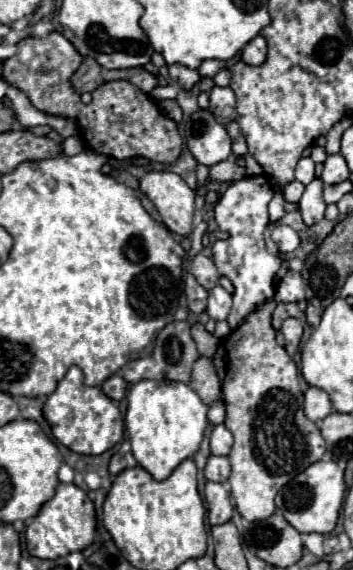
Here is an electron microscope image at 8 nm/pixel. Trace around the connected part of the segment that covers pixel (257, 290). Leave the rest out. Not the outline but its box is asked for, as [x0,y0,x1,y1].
[211,176,281,330]

